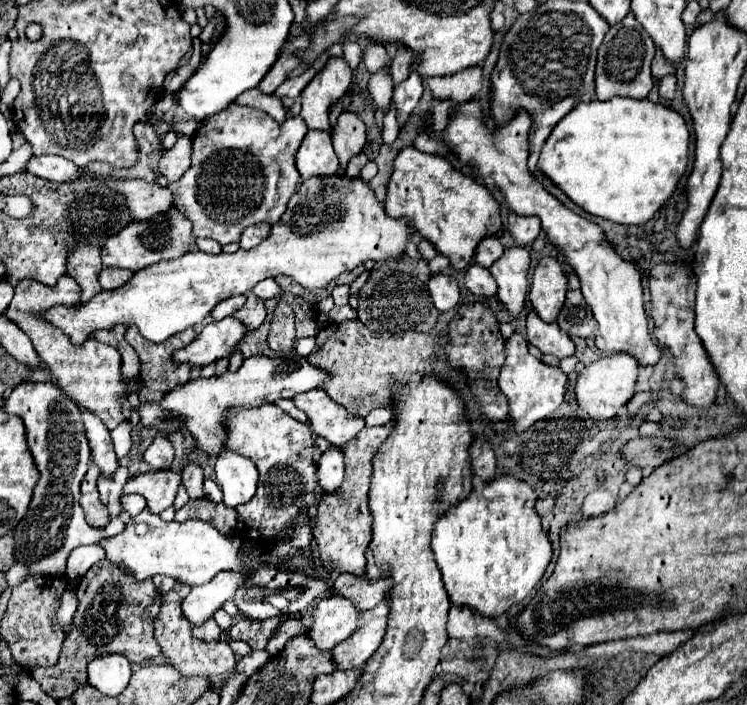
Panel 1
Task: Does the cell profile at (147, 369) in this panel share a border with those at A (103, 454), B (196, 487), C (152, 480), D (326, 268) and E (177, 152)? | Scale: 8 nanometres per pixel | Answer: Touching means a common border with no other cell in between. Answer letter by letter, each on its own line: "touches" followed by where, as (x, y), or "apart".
A: apart
B: apart
C: apart
D: touches (153, 341)
E: apart

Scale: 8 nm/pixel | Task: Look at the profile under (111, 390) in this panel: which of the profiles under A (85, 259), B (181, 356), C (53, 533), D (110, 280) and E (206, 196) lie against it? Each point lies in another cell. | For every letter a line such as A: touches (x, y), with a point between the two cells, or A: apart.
A: touches (77, 284)
B: apart
C: touches (64, 392)
D: apart
E: apart

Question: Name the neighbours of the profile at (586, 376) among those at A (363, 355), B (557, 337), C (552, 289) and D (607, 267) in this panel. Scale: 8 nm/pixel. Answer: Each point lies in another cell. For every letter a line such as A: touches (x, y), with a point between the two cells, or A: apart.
A: apart
B: apart
C: apart
D: touches (626, 353)

